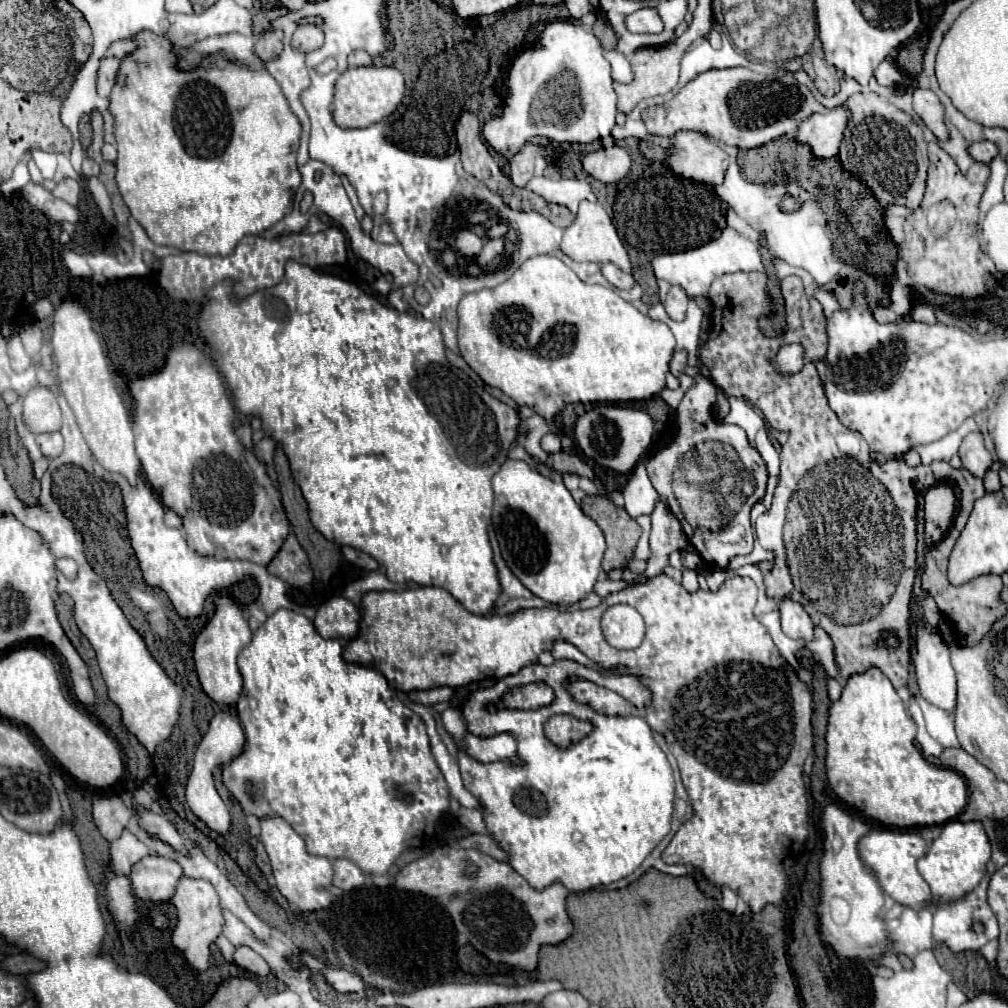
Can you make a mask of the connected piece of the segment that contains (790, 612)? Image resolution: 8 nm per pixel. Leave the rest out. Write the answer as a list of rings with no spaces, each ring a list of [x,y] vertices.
[[[783,599],[779,605],[779,611],[781,611],[781,625],[783,625],[783,631],[787,637],[807,639],[807,641],[815,639],[815,633],[813,633],[815,625],[799,603],[795,603],[791,599]]]

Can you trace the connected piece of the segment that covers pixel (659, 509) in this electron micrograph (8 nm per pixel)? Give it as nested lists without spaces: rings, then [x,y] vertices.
[[[661,501],[655,503],[655,509],[651,513],[649,543],[651,543],[651,557],[649,557],[647,569],[645,569],[647,577],[661,575],[663,569],[669,565],[671,551],[687,547],[687,537],[681,529],[681,523]]]

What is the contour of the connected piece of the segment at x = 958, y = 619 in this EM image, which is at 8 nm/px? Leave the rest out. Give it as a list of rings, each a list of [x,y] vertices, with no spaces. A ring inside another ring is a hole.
[[[925,565],[921,581],[923,581],[923,597],[925,593],[933,595],[941,613],[947,615],[945,619],[949,619],[959,645],[975,645],[989,633],[991,625],[1007,613],[1007,605],[999,601],[999,593],[1003,589],[999,575],[983,575],[983,577],[973,579],[971,583],[953,587],[947,581],[947,565],[945,567],[943,565]]]

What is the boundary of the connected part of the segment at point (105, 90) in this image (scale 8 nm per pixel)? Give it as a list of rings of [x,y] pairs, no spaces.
[[[105,57],[101,61],[99,77],[97,77],[97,89],[99,89],[101,97],[109,97],[111,95],[111,89],[117,83],[117,75],[119,75],[121,63],[123,63],[123,59],[117,59],[117,57]]]

